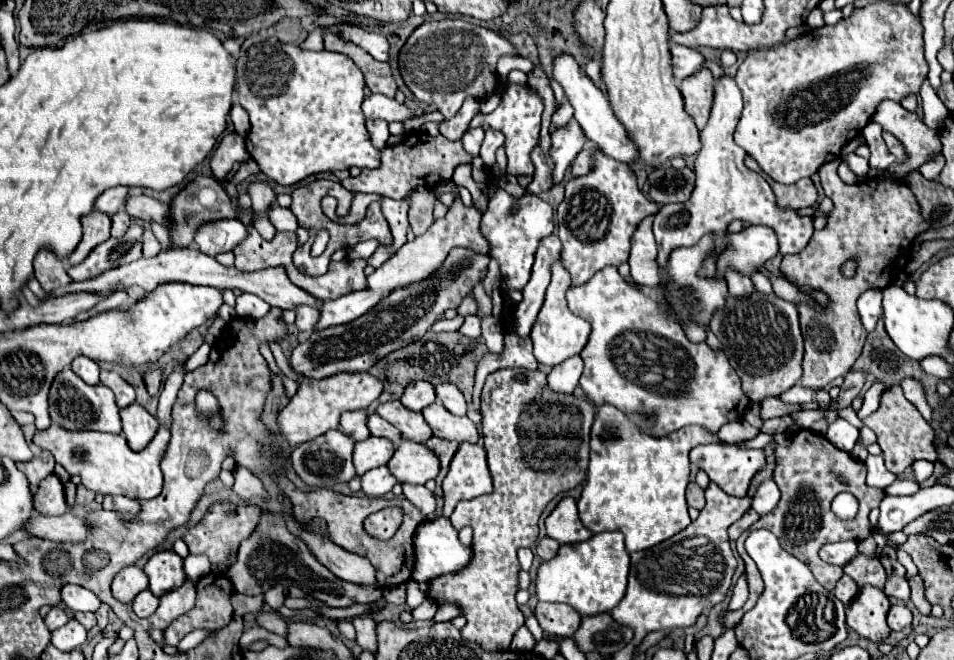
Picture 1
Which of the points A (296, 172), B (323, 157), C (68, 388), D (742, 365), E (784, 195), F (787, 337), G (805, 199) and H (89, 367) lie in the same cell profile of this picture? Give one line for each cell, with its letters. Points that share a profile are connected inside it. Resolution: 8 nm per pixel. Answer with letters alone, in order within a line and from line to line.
A B
C
D F
E G
H

